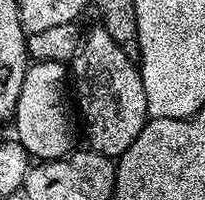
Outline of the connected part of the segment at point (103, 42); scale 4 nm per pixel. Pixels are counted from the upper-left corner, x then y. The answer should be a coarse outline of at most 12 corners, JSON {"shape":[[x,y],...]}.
{"shape":[[97,24],[71,62],[88,149],[114,160],[150,119],[138,63]]}

